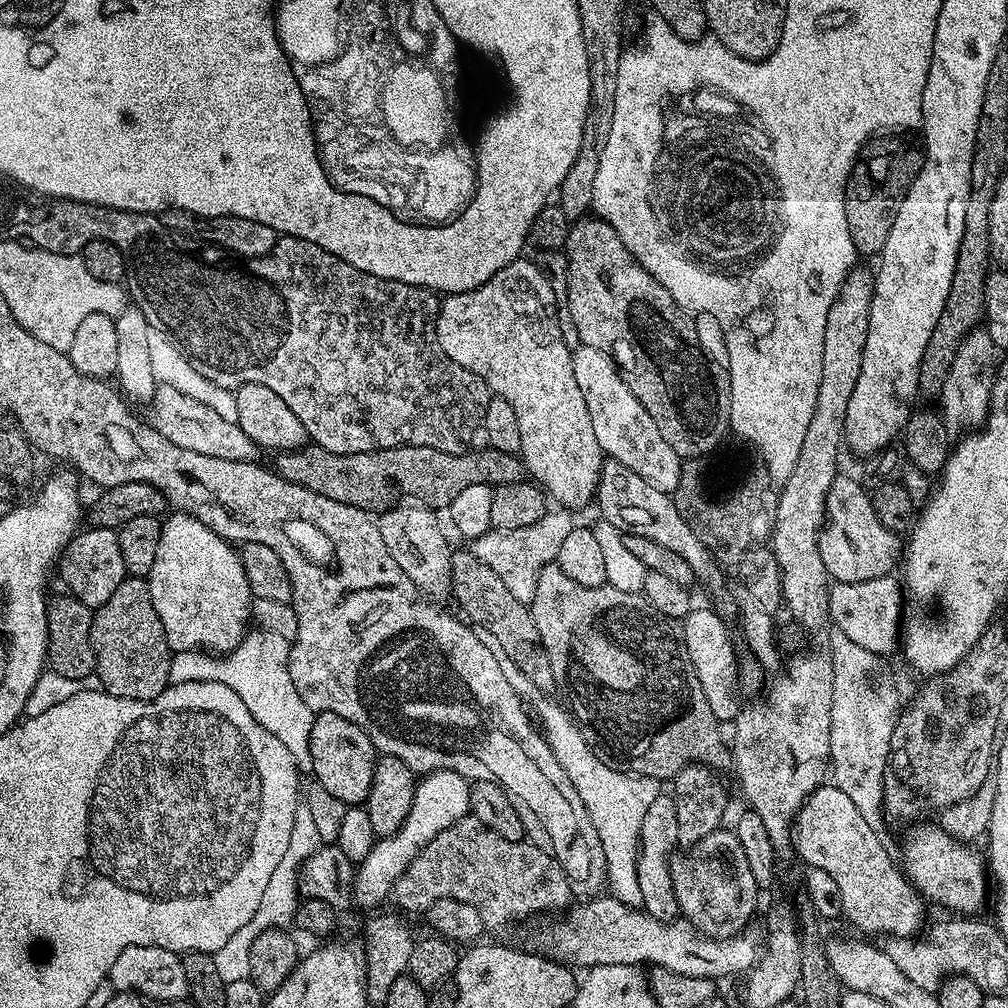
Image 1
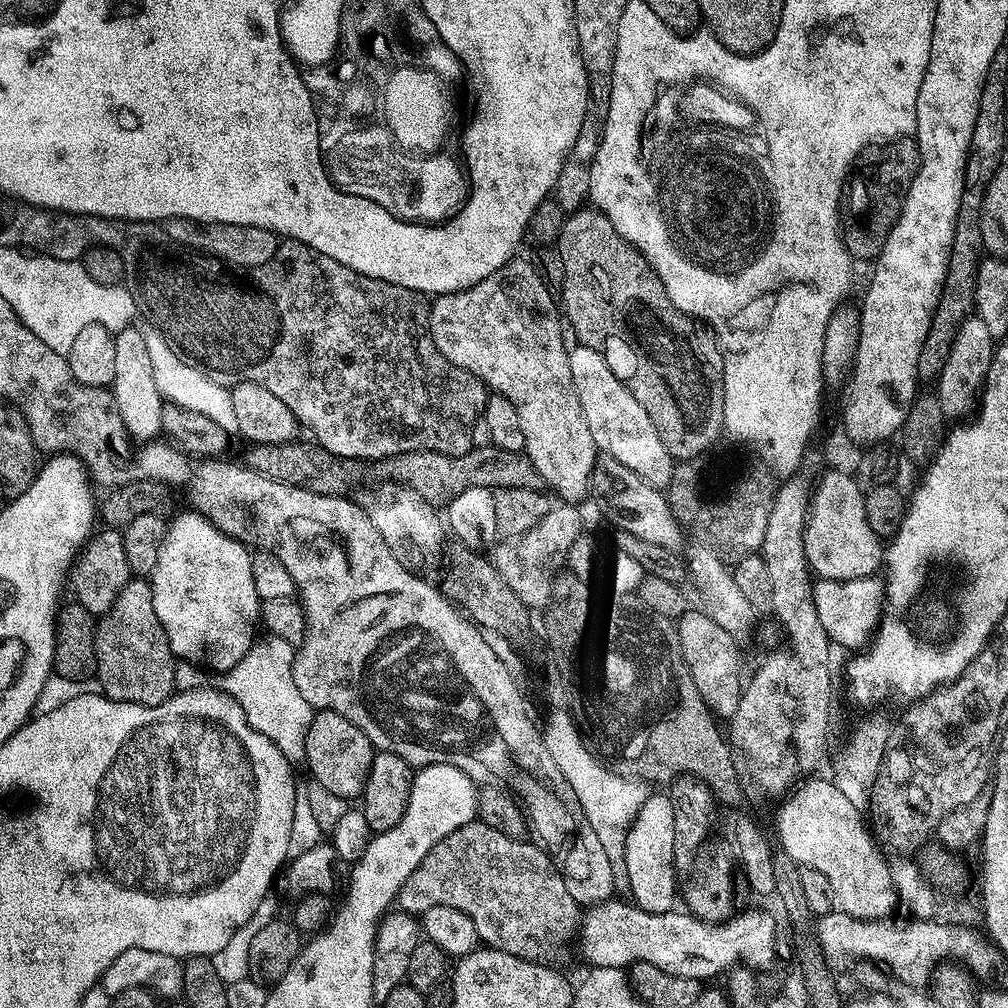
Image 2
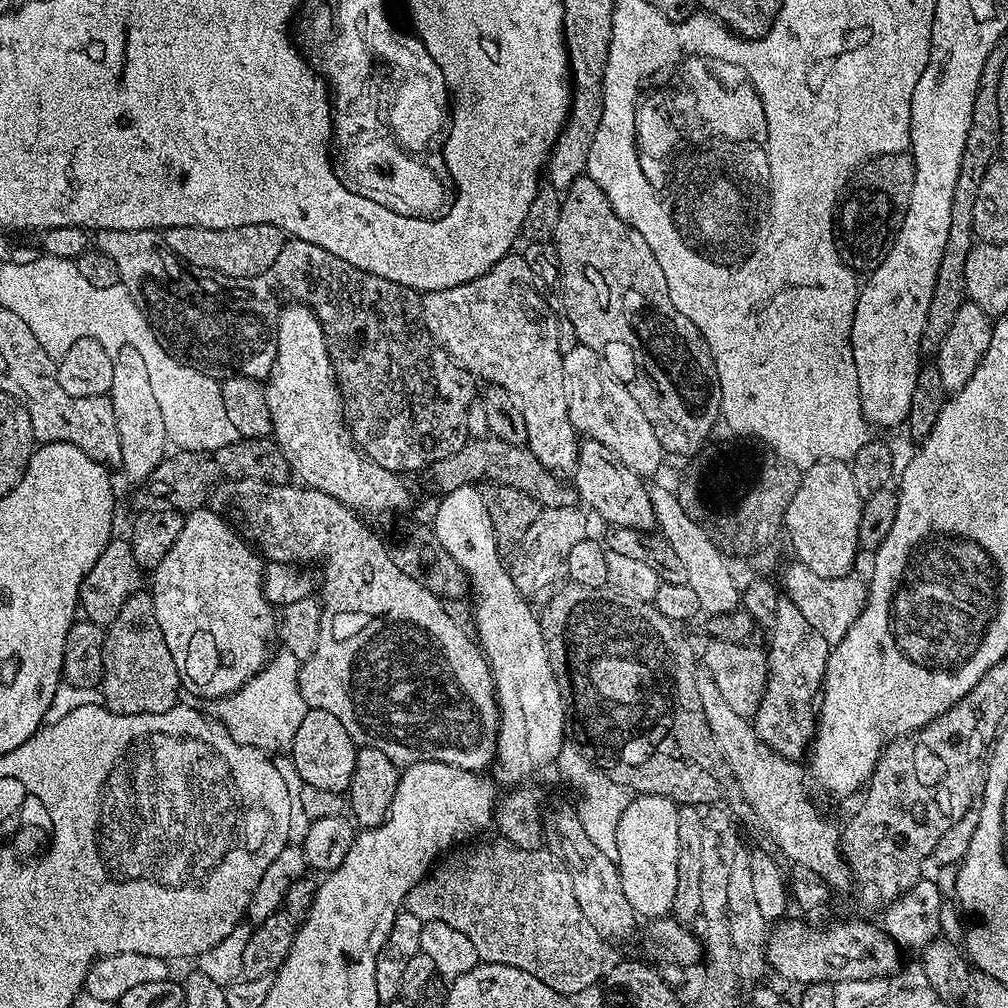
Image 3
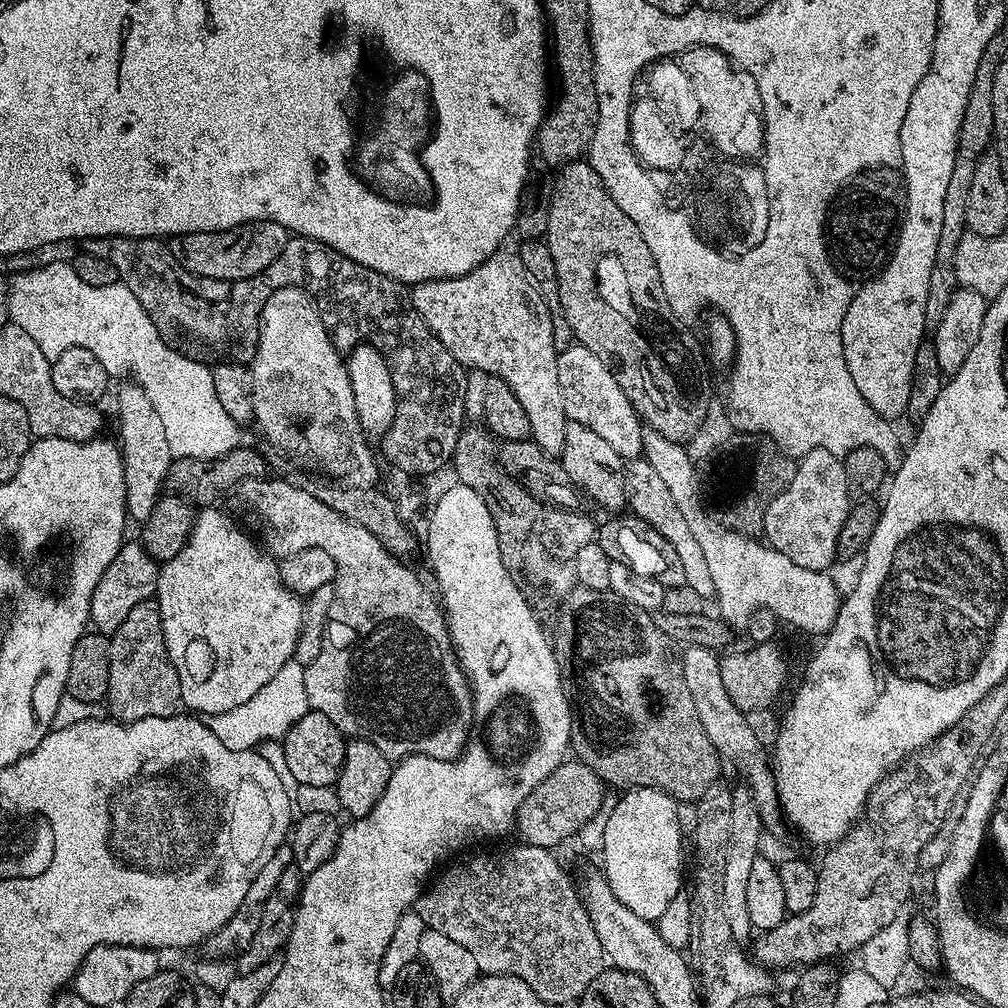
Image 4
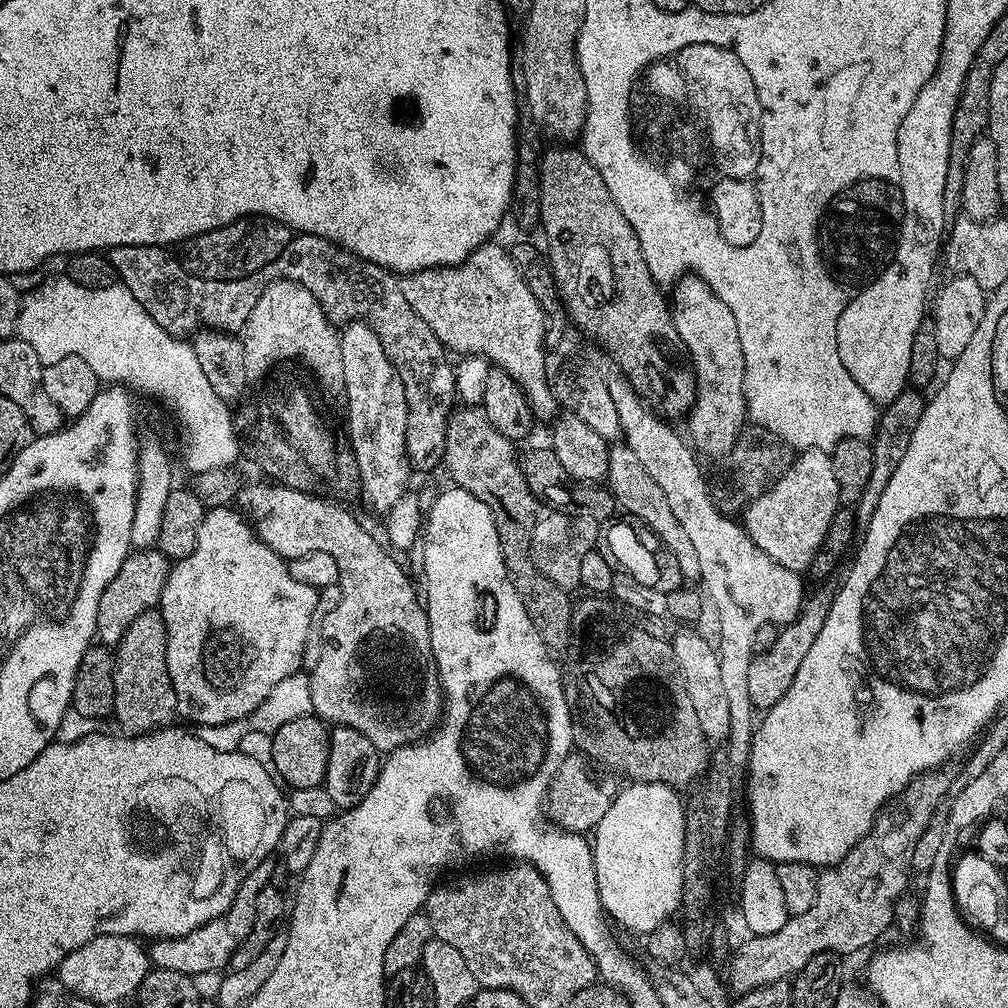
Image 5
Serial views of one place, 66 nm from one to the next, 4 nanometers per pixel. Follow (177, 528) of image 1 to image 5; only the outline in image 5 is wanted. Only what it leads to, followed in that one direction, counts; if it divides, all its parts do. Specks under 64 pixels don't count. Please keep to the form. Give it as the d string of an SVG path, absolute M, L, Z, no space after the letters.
M235 507L207 509L202 518L202 527L198 530L198 543L195 544L194 551L186 554L186 558L177 560L171 565L158 605L162 618L166 622L166 634L168 635L166 662L170 670L170 682L174 686L176 695L177 713L181 717L185 716L186 719L193 720L196 724L204 724L205 729L229 724L235 720L247 721L258 705L268 697L270 690L278 686L278 682L282 682L282 678L290 678L295 672L301 671L306 638L314 632L312 620L314 621L316 616L319 597L320 593L317 589L306 586L306 582L298 582L298 578L290 574L284 557L270 550L270 546L266 546L266 542L260 540L256 535L256 529L240 515Z

